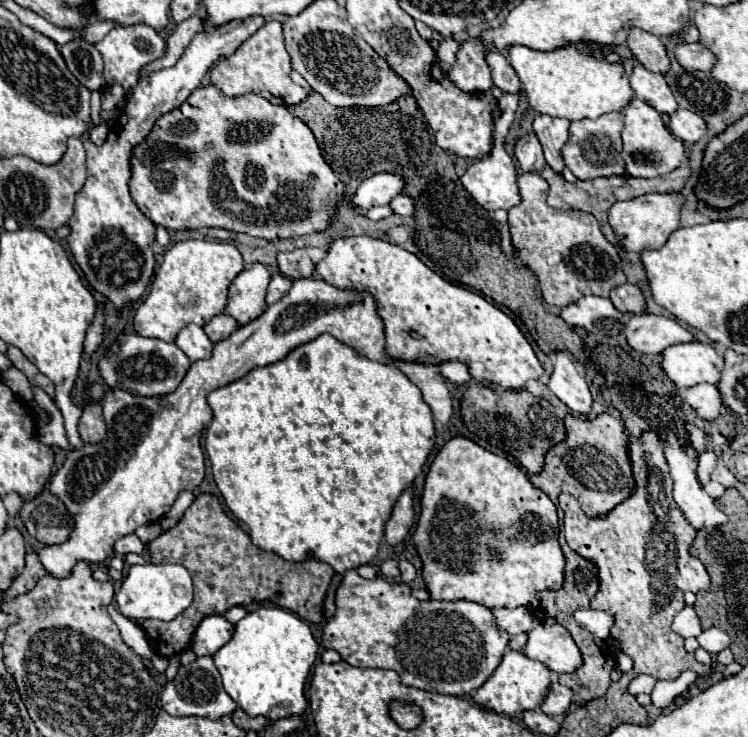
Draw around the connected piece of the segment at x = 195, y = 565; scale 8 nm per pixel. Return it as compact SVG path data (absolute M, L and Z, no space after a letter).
M200 494L196 496L196 500L192 502L192 506L184 512L184 516L180 518L180 522L162 532L158 538L154 538L148 544L148 552L150 552L150 562L152 564L182 564L192 580L194 580L194 602L188 610L184 610L180 616L176 616L170 622L156 622L156 620L144 620L140 626L146 632L146 638L150 642L150 646L154 648L156 654L164 656L164 658L172 658L180 652L190 650L192 644L192 636L196 632L196 626L210 614L224 614L230 606L242 606L242 604L254 604L254 602L272 602L274 606L286 608L294 614L298 614L302 620L306 622L322 622L322 602L326 596L326 590L332 582L334 570L320 560L306 560L306 562L286 562L276 554L268 554L262 552L260 548L256 548L250 542L250 536L238 526L236 520L232 520L230 516L226 516L226 512L222 510L218 498L214 494Z

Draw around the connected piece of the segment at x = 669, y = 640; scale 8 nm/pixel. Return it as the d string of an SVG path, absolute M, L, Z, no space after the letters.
M644 430L638 440L628 442L636 488L632 490L632 498L620 502L620 506L606 516L588 518L572 494L560 494L558 502L566 514L564 534L568 546L596 566L600 588L592 598L590 608L604 610L614 616L610 636L620 644L624 654L632 658L632 676L650 674L656 680L676 680L680 672L694 670L700 678L710 678L714 674L712 666L696 662L696 658L684 650L684 638L676 636L670 628L674 616L684 608L684 592L692 590L696 594L700 590L708 590L710 576L702 562L688 554L688 546L694 542L696 530L672 500L672 478L662 444L660 436L652 430Z

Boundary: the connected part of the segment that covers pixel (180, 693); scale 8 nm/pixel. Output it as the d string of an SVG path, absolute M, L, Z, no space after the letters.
M200 656L192 664L182 666L176 678L170 684L166 684L160 702L170 716L204 716L210 720L218 720L236 710L236 702L226 694L212 656Z

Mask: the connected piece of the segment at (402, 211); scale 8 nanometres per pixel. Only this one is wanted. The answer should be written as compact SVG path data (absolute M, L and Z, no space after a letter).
M396 196L392 202L390 202L390 208L392 208L392 212L394 214L398 214L398 216L408 216L408 214L412 214L412 210L414 210L414 206L412 206L412 200L408 198L408 196Z

